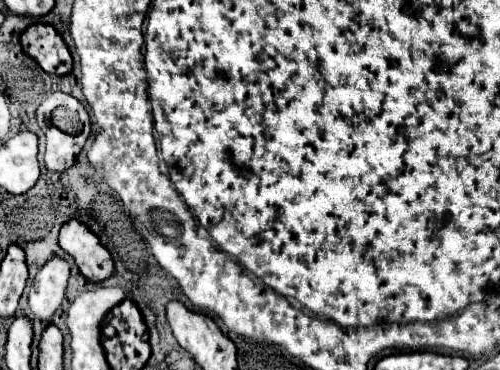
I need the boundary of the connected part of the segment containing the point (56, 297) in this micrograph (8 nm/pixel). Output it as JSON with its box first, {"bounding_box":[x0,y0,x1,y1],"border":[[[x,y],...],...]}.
{"bounding_box":[29,258,71,320],"border":[[[51,258],[37,272],[31,290],[29,290],[29,316],[39,320],[49,320],[55,310],[61,306],[61,300],[67,290],[71,268],[63,258]]]}

